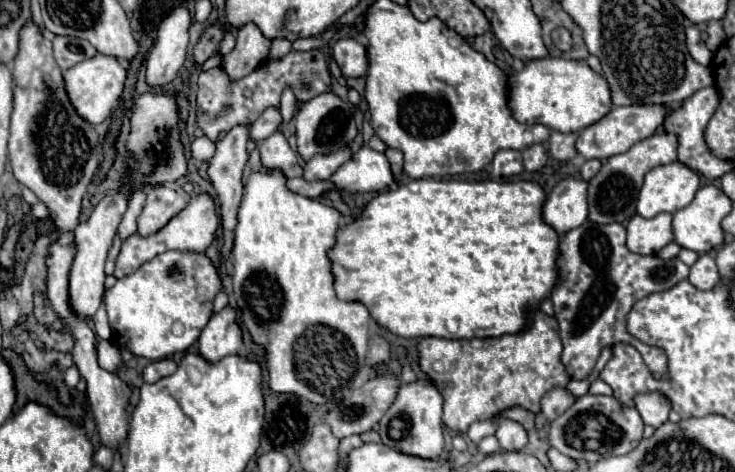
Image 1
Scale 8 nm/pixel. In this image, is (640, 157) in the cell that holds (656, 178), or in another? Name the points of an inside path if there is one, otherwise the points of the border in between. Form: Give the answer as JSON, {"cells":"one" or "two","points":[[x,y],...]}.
{"cells":"two","points":[[636,214],[639,191],[641,190],[645,175],[651,169],[659,167],[659,165],[668,165],[678,160]]}

